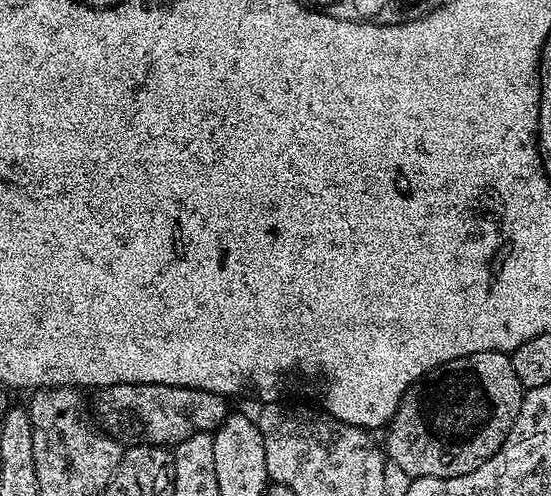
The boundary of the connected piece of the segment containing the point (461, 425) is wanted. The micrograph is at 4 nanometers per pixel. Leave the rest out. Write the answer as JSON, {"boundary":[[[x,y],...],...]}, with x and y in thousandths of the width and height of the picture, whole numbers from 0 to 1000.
{"boundary":[[[866,708],[808,732],[799,744],[788,744],[777,772],[755,772],[731,790],[728,813],[710,847],[699,859],[699,921],[739,960],[757,962],[835,962],[880,933],[917,893],[938,829],[946,829],[951,782],[931,748],[931,732],[918,712],[902,708]]]}

